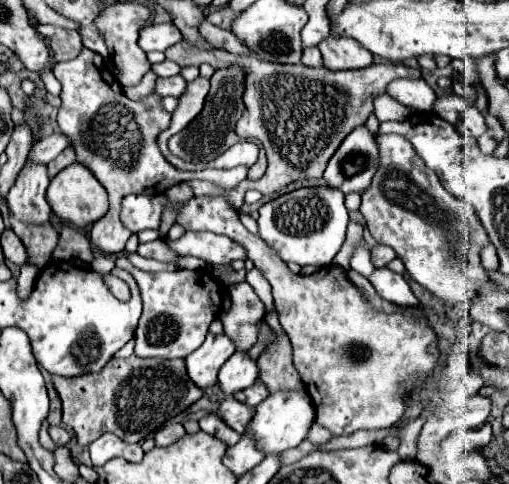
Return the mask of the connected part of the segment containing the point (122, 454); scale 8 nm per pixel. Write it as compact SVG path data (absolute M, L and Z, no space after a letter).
M102 434L98 440L90 444L90 458L94 466L102 466L112 458L124 458L128 462L140 462L144 450L140 444L128 444L116 434Z

